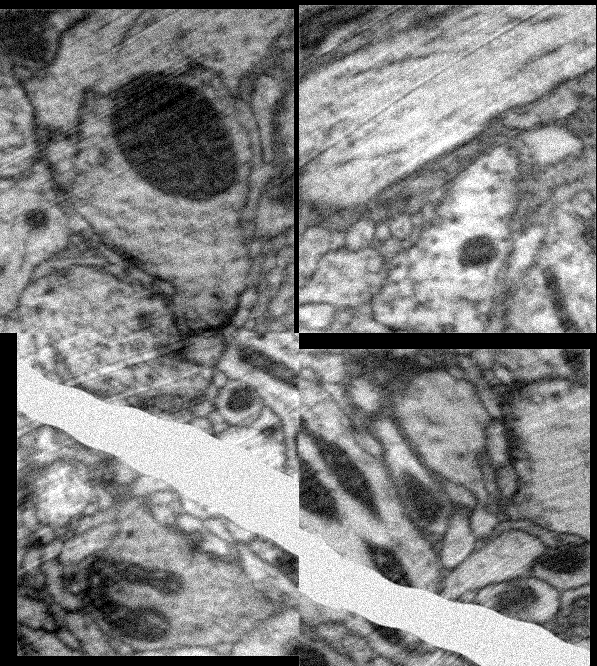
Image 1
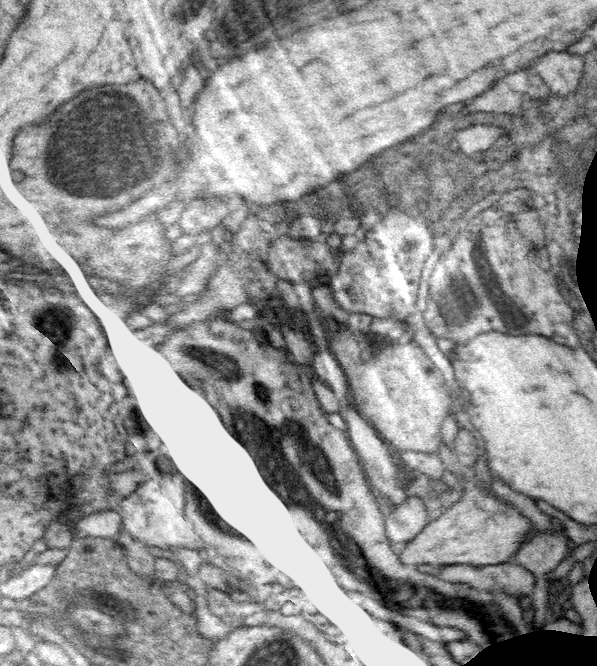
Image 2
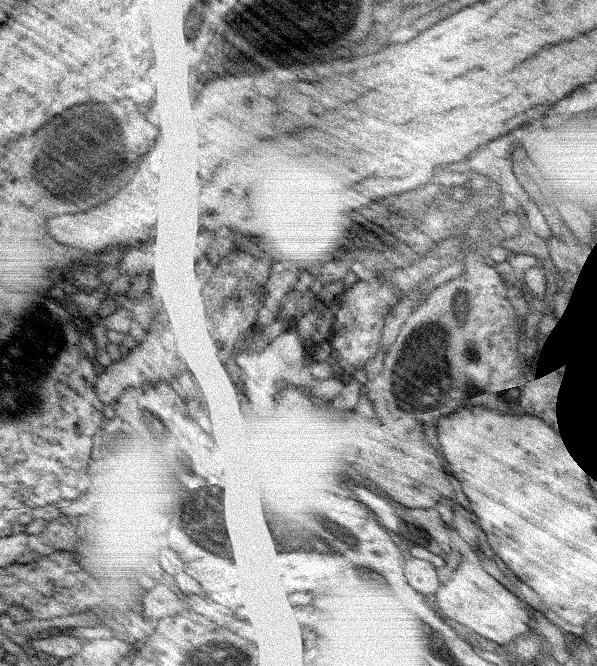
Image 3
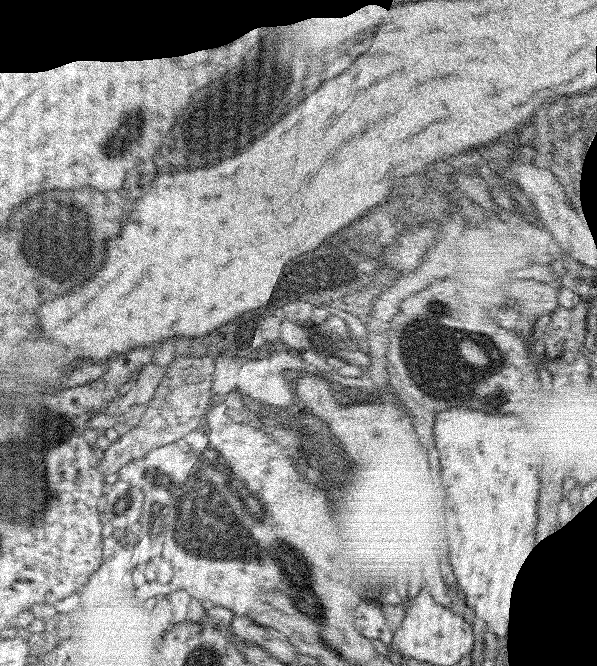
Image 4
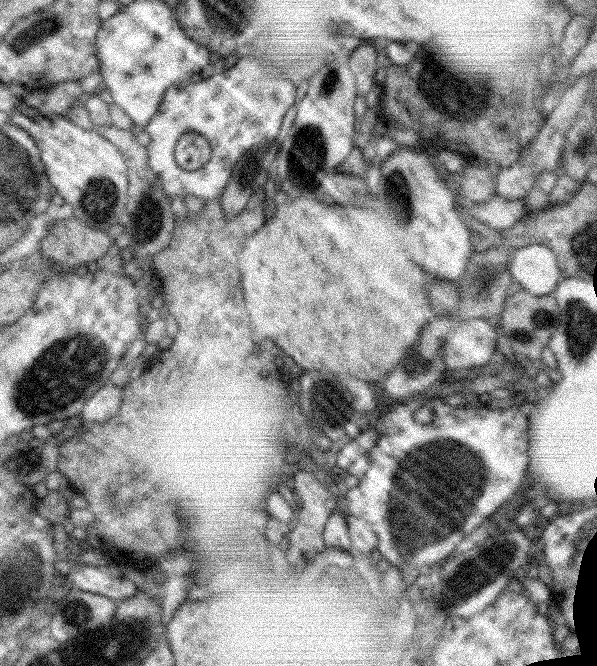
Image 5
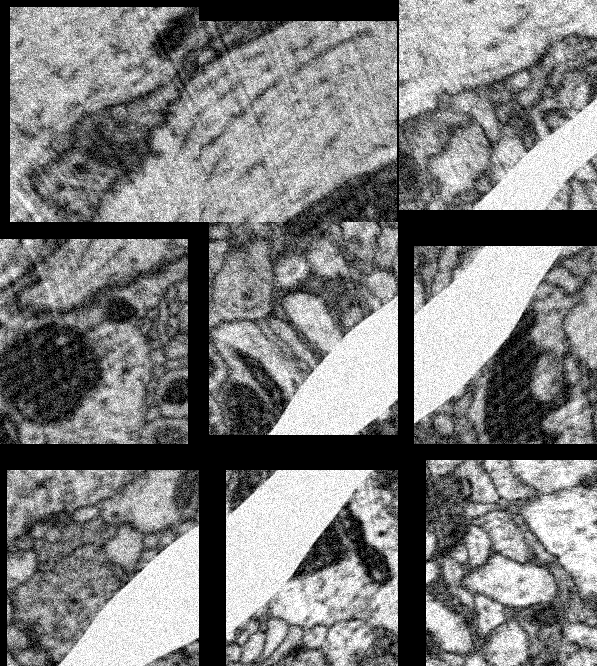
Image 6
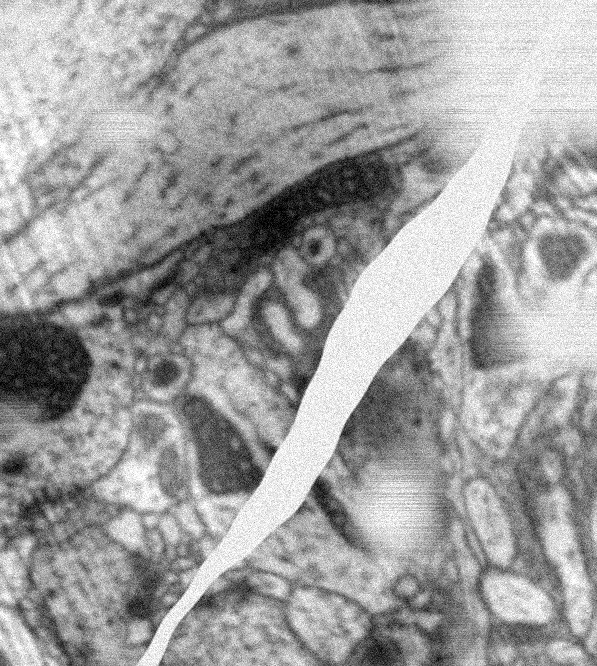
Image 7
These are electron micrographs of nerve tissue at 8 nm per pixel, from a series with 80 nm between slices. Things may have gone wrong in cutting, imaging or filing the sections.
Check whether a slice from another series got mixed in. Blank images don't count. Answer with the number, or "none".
5

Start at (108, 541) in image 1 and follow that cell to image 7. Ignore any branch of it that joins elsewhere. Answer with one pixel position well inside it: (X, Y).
(11, 573)

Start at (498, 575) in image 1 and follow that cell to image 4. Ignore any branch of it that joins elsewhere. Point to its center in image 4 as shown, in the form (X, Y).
(424, 632)

